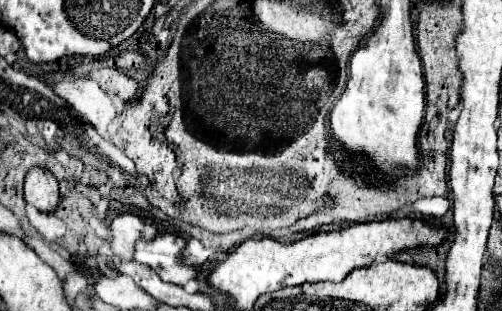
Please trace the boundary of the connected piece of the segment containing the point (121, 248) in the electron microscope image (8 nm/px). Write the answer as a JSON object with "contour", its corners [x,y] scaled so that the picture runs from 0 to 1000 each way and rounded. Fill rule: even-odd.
{"contour":[[[239,688],[219,714],[219,797],[239,830],[259,836],[259,791],[275,765],[307,765],[315,740],[299,720],[287,720],[267,688]]]}

